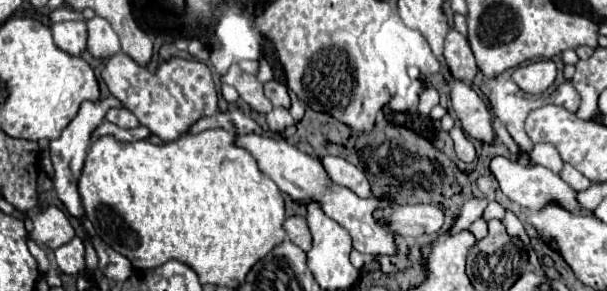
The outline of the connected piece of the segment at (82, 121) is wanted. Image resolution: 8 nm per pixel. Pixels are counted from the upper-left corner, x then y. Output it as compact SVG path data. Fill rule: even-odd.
M109 95L107 99L99 99L99 101L83 101L81 107L79 107L79 113L75 115L75 119L63 129L61 137L53 139L51 141L51 161L53 161L53 171L55 171L55 191L57 191L57 197L61 199L61 203L65 205L67 213L71 217L75 217L79 223L81 223L81 217L85 215L85 209L83 209L83 201L81 201L81 195L79 195L79 189L77 189L77 183L79 183L79 177L81 177L81 171L83 171L83 165L85 165L85 157L87 157L87 151L91 147L91 135L93 131L103 123L105 115L109 109L119 109L123 107L123 103Z

